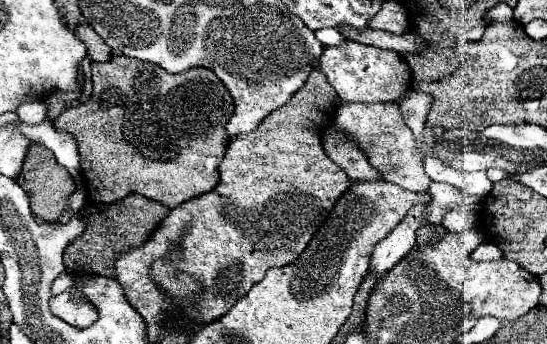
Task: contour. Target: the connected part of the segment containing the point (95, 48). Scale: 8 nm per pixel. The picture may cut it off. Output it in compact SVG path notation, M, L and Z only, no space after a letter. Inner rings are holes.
M79 25L77 27L77 37L85 41L87 45L87 55L91 57L91 61L109 61L113 51L111 47L91 29L91 25Z

